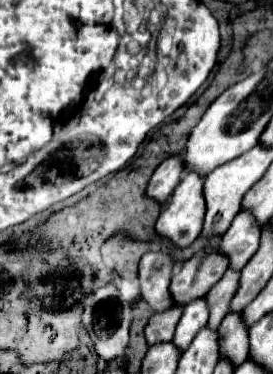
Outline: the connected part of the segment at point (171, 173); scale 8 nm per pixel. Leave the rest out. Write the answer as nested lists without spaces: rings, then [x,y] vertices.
[[[171,155],[167,157],[153,173],[147,193],[157,199],[159,203],[165,203],[167,197],[173,193],[173,189],[179,185],[181,175],[185,173],[185,161],[181,155]]]

